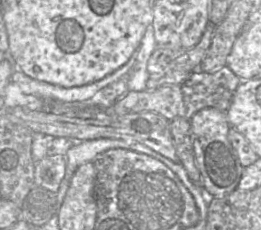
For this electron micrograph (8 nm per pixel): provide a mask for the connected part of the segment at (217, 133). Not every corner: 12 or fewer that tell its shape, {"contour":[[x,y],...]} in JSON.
{"contour":[[226,112],[190,118],[201,186],[234,191],[244,167],[228,140]]}

